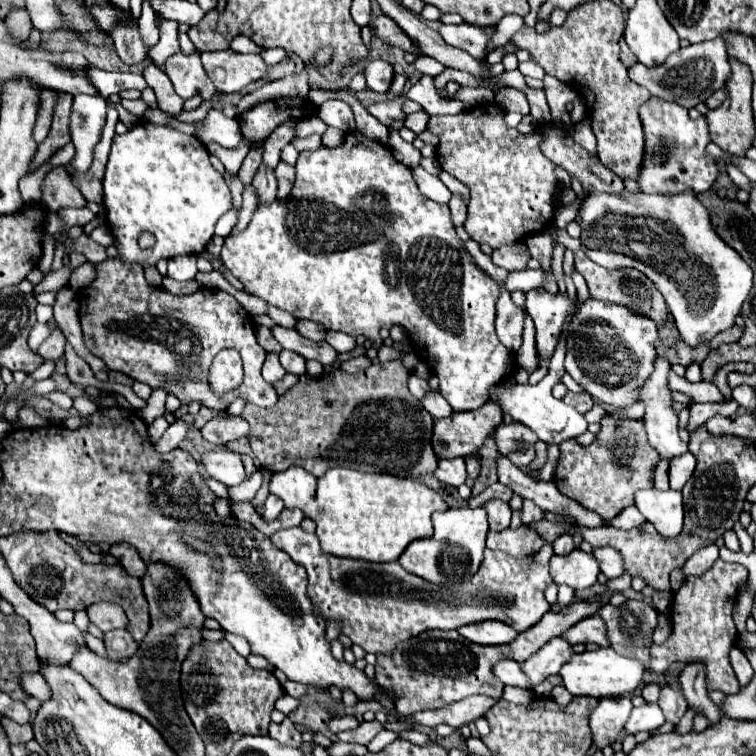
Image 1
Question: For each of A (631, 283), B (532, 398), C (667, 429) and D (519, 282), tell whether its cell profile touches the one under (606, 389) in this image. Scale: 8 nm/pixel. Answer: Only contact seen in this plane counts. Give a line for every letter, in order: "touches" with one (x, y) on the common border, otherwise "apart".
A: touches (627, 308)
B: touches (566, 339)
C: touches (648, 378)
D: apart

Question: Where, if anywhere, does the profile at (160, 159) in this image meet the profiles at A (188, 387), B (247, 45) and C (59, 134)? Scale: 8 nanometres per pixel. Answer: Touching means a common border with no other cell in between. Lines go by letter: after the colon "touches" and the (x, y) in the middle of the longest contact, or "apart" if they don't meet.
A: touches (128, 263)
B: apart
C: apart

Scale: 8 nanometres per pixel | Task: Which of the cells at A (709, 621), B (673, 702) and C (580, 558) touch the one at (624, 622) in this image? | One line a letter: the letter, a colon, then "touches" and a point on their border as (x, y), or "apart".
A: touches (649, 655)
B: apart
C: apart

